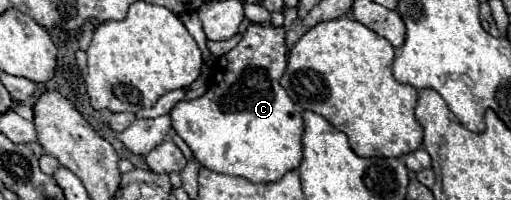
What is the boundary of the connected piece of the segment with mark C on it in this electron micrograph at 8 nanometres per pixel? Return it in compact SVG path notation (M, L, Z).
M252 22L236 48L216 60L214 74L224 76L214 76L210 88L200 98L180 100L172 106L172 128L204 168L242 176L250 182L274 182L300 166L304 120L280 86L284 68L284 28Z

